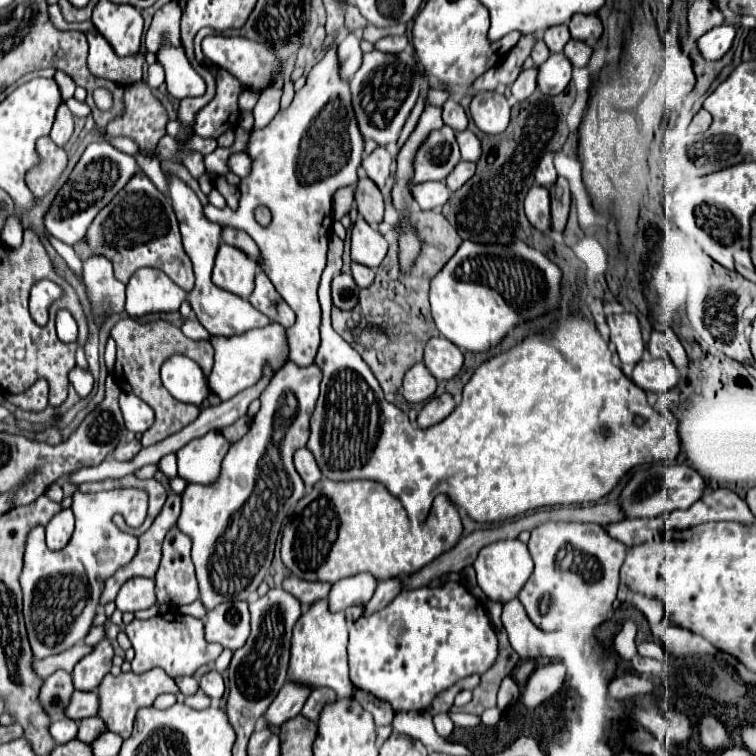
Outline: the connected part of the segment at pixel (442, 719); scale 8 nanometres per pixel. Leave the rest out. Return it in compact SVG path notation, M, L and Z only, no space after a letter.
M437 713L437 715L433 717L433 723L435 723L435 729L437 729L437 733L439 733L441 737L449 737L449 735L451 735L451 731L453 731L453 721L451 721L445 713Z

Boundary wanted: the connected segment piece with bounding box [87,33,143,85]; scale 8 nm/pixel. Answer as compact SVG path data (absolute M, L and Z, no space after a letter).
M87 35L89 41L89 71L97 77L103 79L111 79L119 85L131 85L135 81L141 79L141 65L143 59L139 55L129 57L129 59L121 59L115 57L113 49L107 45L103 35Z

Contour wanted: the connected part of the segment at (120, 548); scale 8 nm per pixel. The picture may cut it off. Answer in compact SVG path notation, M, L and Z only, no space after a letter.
M113 489L101 493L77 493L72 495L71 509L75 516L75 533L65 549L51 551L45 541L45 527L35 525L27 535L25 567L21 573L23 587L23 615L27 623L29 643L33 655L45 659L49 655L63 653L75 643L83 641L93 627L99 599L105 581L137 553L137 537L123 533L113 523L113 515L119 509L143 509L143 491L139 489Z

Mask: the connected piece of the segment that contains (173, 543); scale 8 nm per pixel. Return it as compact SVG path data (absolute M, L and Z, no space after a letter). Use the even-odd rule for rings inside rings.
M171 529L171 533L167 533L163 541L163 557L159 571L155 575L155 585L157 585L157 603L169 603L173 607L181 607L199 599L199 587L191 561L191 539L179 533L179 529Z

